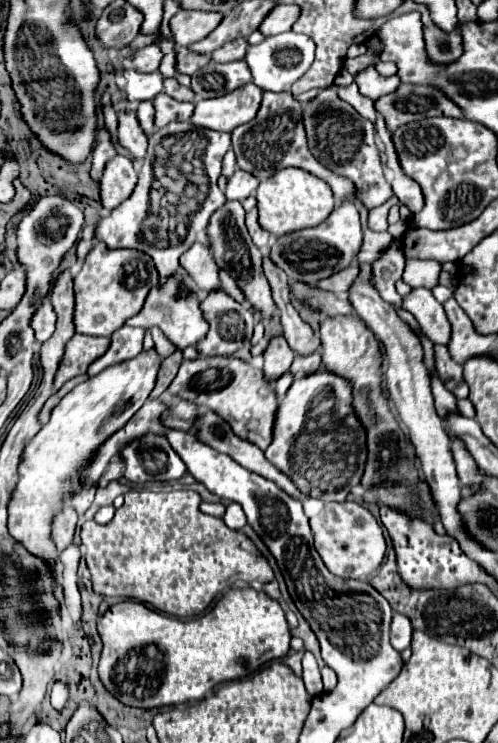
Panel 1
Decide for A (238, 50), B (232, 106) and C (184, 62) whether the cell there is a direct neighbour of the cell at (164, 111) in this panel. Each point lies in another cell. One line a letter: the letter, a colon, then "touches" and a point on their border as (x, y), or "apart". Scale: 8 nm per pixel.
A: apart
B: touches (193, 112)
C: apart

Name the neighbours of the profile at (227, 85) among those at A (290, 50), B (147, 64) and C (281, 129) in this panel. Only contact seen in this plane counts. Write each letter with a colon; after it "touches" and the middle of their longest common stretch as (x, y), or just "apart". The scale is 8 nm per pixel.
A: touches (249, 69)
B: apart
C: apart

